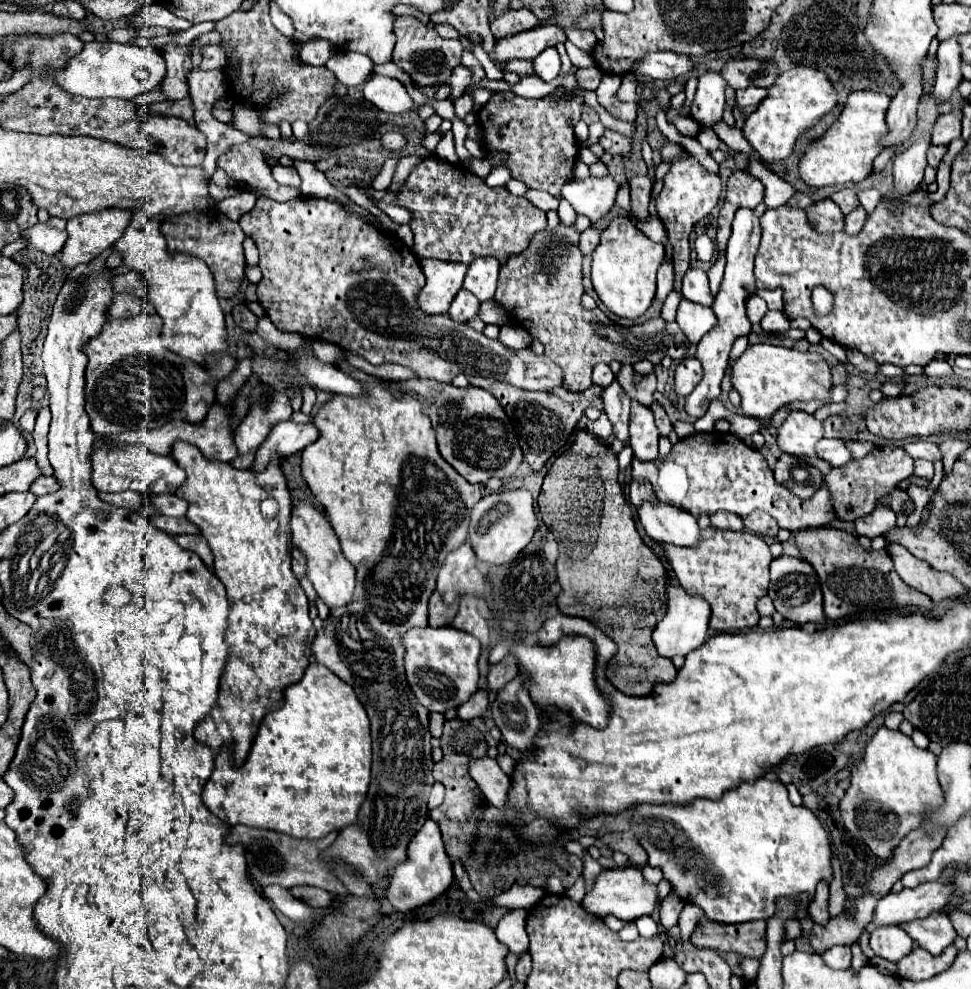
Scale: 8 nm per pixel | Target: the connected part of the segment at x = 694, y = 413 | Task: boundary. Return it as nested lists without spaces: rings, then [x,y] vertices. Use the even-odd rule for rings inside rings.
[[[738,209],[736,217],[734,217],[734,223],[732,223],[732,235],[728,239],[724,279],[722,279],[722,285],[718,289],[716,301],[712,305],[712,311],[716,313],[718,323],[710,329],[708,335],[704,335],[700,339],[700,343],[696,347],[696,355],[694,355],[696,359],[700,359],[700,363],[704,367],[704,377],[698,383],[698,387],[686,397],[684,411],[690,417],[696,417],[696,419],[702,417],[708,411],[710,401],[720,397],[720,381],[722,381],[722,377],[726,373],[732,345],[734,345],[734,341],[738,337],[748,337],[752,333],[752,323],[750,323],[750,319],[746,315],[744,301],[752,291],[756,291],[752,267],[754,267],[754,257],[756,257],[756,251],[758,251],[758,243],[760,243],[760,221],[758,221],[758,217],[752,213],[752,209]]]

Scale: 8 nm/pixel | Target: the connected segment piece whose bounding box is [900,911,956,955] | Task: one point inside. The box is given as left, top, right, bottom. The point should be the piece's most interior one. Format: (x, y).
(934, 933)

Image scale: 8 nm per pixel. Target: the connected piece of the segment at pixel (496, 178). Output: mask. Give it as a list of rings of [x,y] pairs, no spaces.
[[[496,167],[496,169],[490,171],[490,175],[488,175],[484,181],[488,183],[488,187],[502,187],[502,185],[506,185],[508,179],[510,179],[508,169],[504,169],[504,167]]]

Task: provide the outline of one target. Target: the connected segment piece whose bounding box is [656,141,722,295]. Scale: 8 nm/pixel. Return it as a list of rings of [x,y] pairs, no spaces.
[[[664,143],[662,147],[662,159],[670,159],[672,167],[670,171],[664,175],[664,187],[660,191],[660,195],[656,197],[656,209],[658,215],[668,231],[668,239],[670,245],[674,249],[672,259],[674,259],[674,291],[678,291],[678,295],[682,295],[682,277],[690,267],[690,245],[688,245],[688,237],[692,233],[692,227],[704,219],[718,203],[722,185],[720,185],[720,177],[708,173],[698,161],[696,157],[692,157],[686,149],[682,149],[676,143]]]

